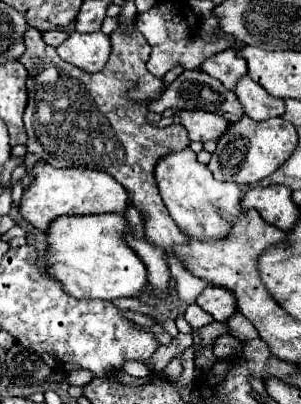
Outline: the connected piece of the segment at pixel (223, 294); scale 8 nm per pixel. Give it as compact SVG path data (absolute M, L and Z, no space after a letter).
M207 287L207 291L203 291L203 295L199 295L197 305L205 313L209 313L215 321L227 321L237 311L233 293L223 287Z

